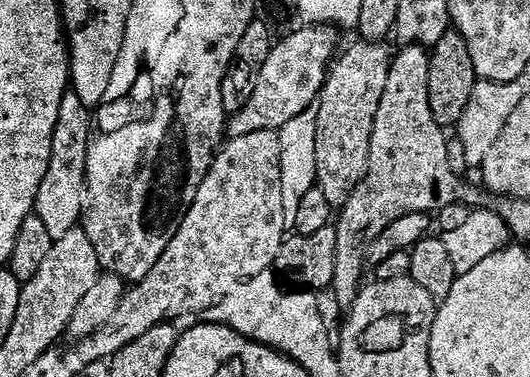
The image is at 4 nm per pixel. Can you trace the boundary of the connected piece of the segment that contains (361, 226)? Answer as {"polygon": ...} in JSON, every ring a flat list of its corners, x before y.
{"polygon":[[402,45,401,51,392,55,387,76,387,88,383,88,383,100,379,100,379,112,373,117,371,132,371,152,369,167,365,178,351,192,345,206,340,207,339,217,335,222,337,239,335,240,335,280,331,294,343,308,349,308,361,292,365,278,365,262,370,261,369,249,403,216,412,214,429,214,447,208,456,202,464,202,470,208,481,208,486,205,486,191,480,185,468,186,461,182,459,175,453,171,453,162,449,159,449,142,445,139,446,131,435,120,431,112,431,96,427,84,431,81,429,67,430,51,423,46]]}

